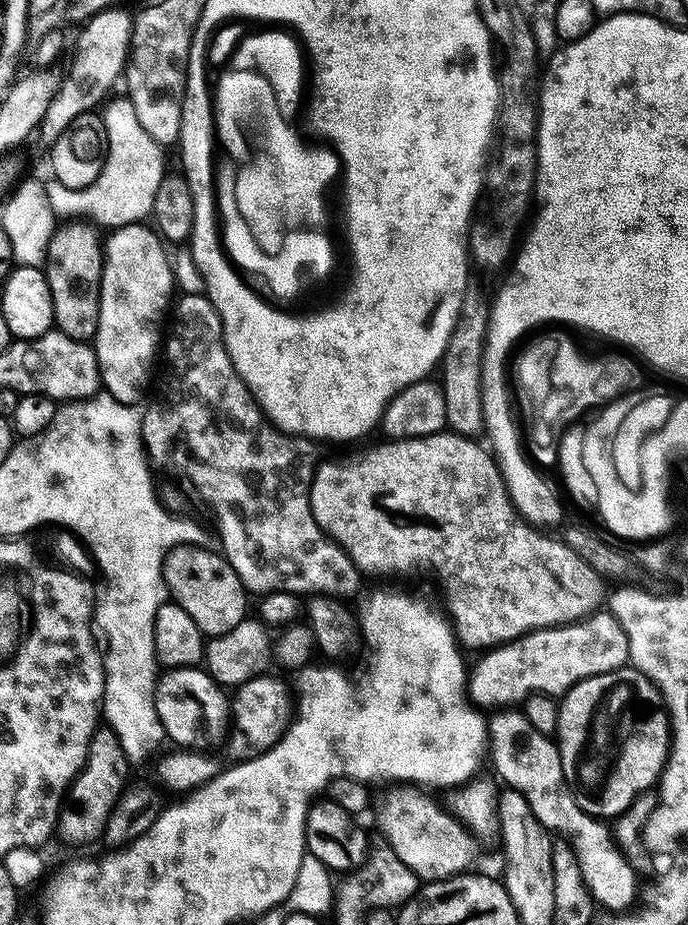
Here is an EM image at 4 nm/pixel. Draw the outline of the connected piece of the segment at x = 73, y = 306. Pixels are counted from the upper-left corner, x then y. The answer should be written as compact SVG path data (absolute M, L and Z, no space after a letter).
M64 222L57 227L48 246L47 261L43 266L48 277L50 294L54 302L55 331L75 340L91 341L96 335L99 322L100 283L103 278L104 250L101 235L97 235L88 222Z

